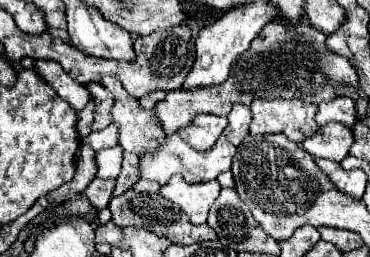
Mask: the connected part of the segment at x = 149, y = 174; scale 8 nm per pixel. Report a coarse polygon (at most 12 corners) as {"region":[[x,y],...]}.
{"region":[[178,134],[140,154],[140,180],[164,186],[174,174],[190,184],[230,170],[236,146],[224,136],[208,152]]}

